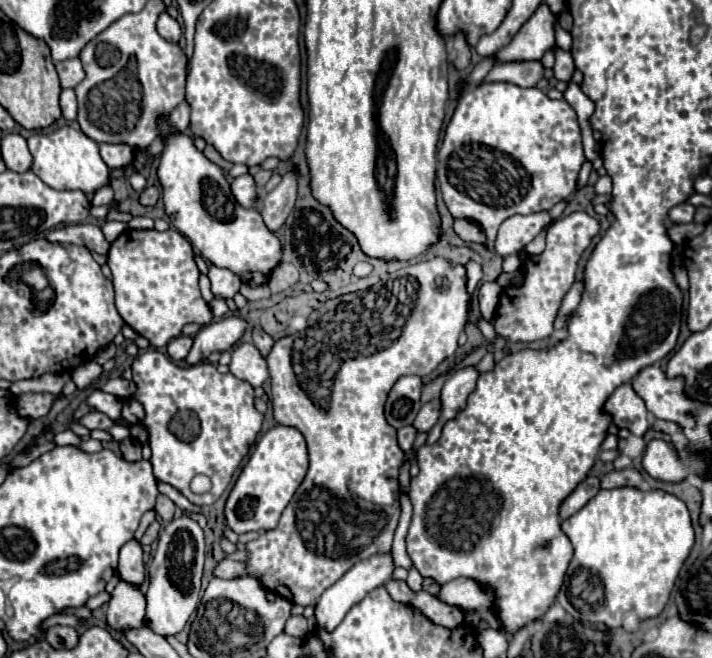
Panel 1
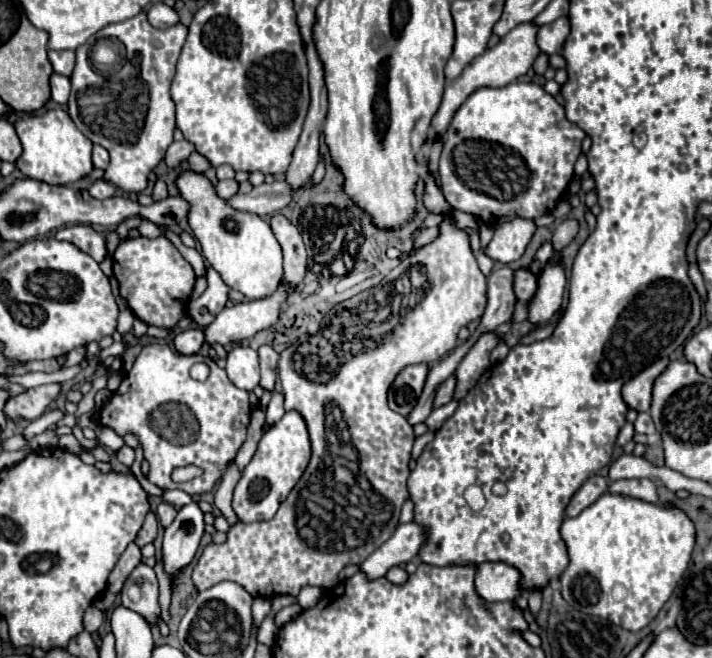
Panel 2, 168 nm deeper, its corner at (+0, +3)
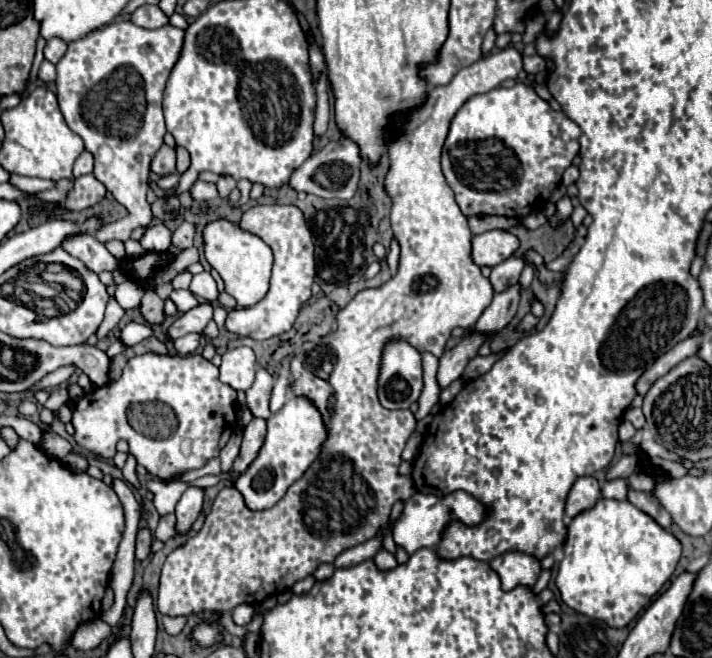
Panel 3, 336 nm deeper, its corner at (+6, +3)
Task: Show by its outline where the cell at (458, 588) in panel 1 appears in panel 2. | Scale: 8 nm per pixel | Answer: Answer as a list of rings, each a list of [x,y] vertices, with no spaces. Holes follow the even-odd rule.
[[[489,561],[481,563],[475,577],[477,593],[489,603],[509,601],[523,595],[525,589],[519,583],[521,583],[519,569],[507,563],[489,563]]]

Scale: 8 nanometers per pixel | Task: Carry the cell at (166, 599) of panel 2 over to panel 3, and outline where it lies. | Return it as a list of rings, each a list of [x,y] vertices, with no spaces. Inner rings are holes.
[[[169,513],[169,515],[163,515],[159,519],[157,531],[155,531],[155,539],[159,539],[161,543],[167,543],[173,535],[175,535],[175,515]]]

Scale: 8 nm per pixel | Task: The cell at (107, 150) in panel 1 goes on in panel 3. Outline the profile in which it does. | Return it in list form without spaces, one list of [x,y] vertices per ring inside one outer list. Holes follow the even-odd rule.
[[[83,151],[75,161],[73,177],[81,177],[81,175],[87,175],[87,173],[93,173],[93,155],[89,151]]]

